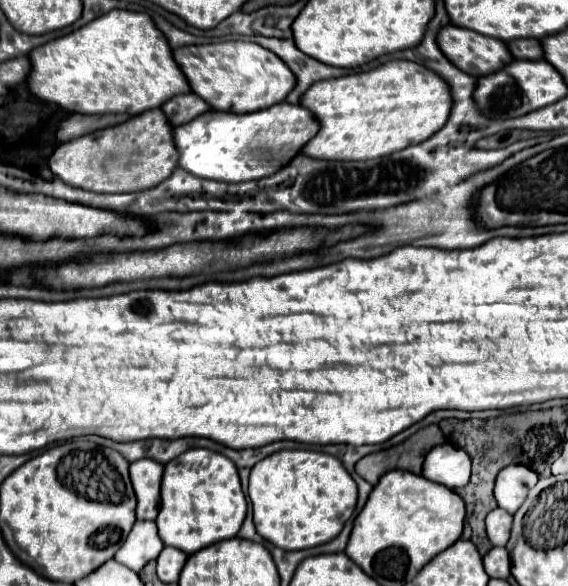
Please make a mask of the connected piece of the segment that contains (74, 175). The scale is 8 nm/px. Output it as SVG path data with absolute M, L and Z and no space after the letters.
M160 108L146 110L122 124L80 136L60 144L48 158L50 170L70 186L90 192L138 192L166 180L178 166L178 150L172 140L172 126Z

